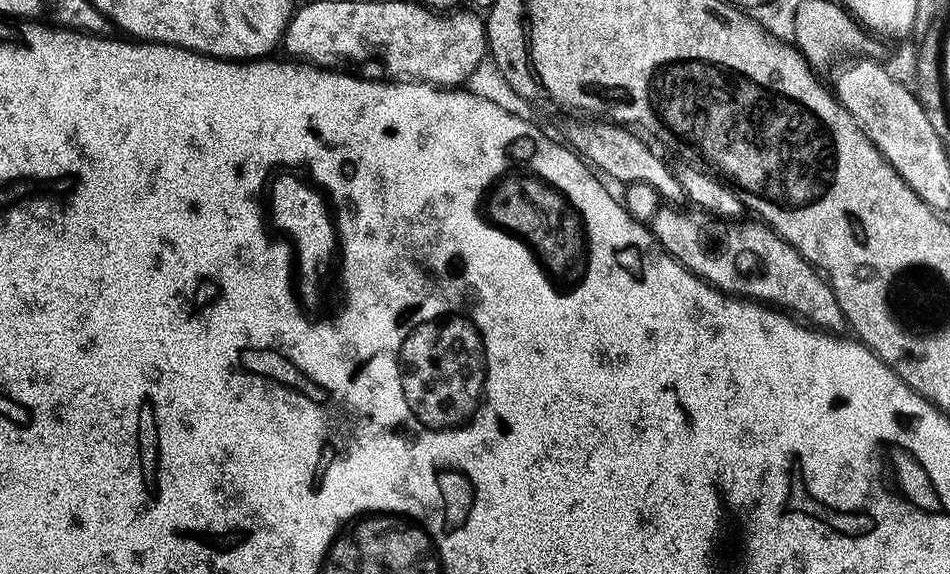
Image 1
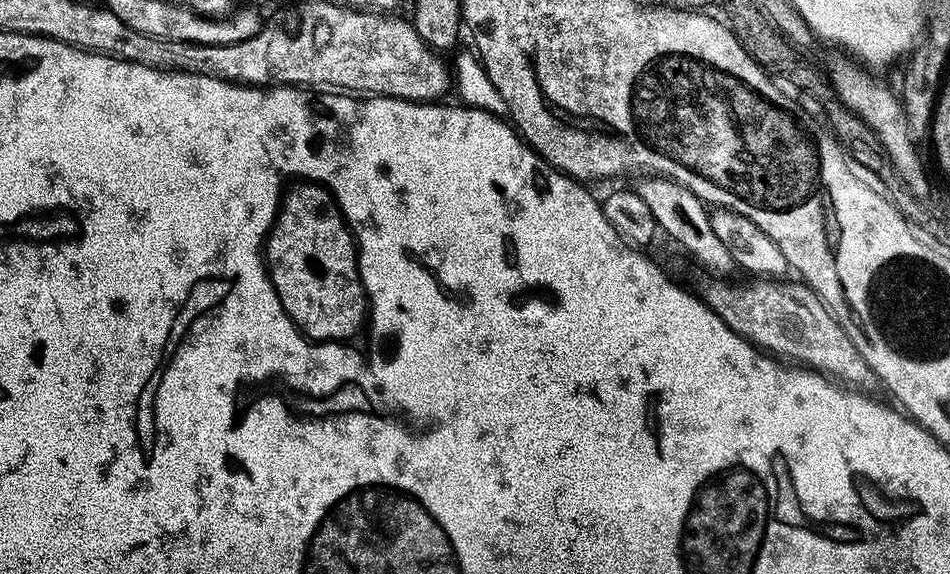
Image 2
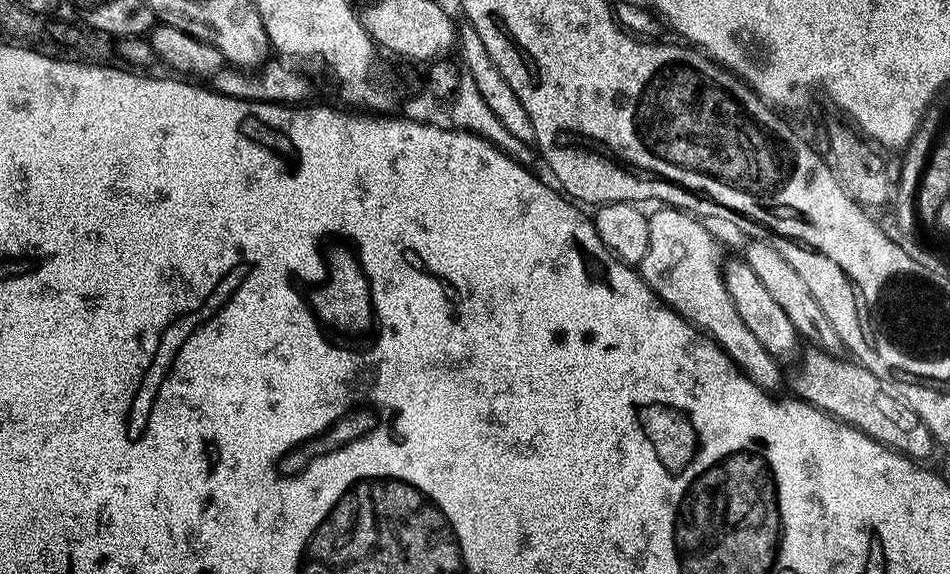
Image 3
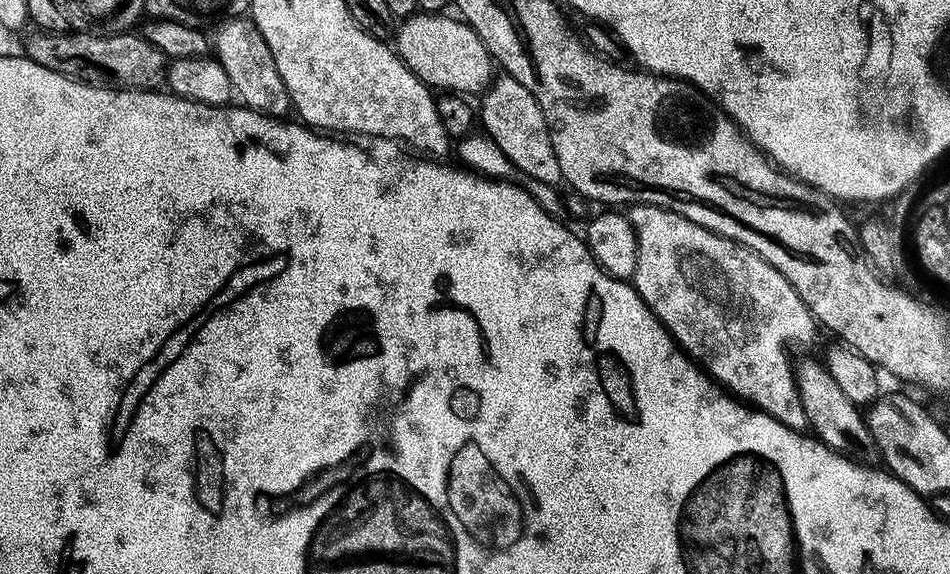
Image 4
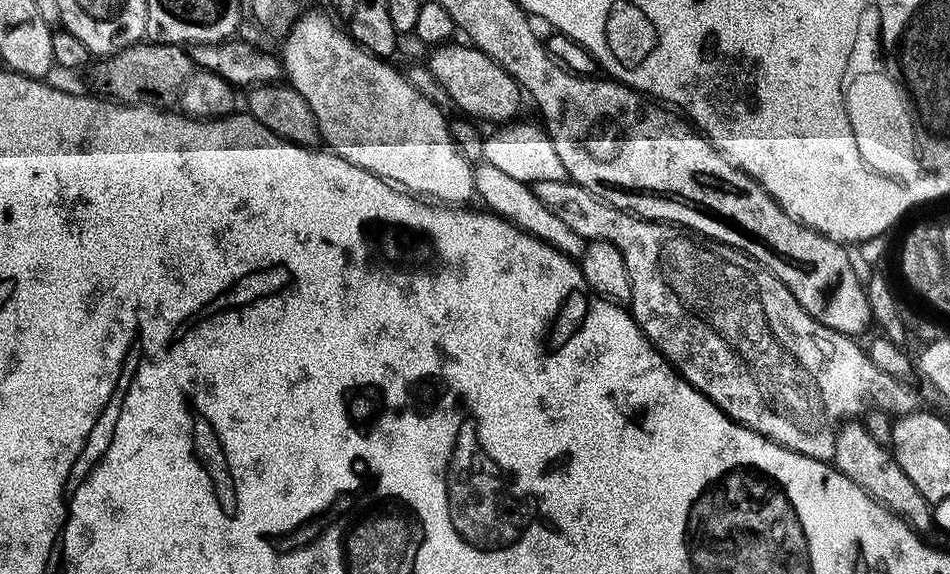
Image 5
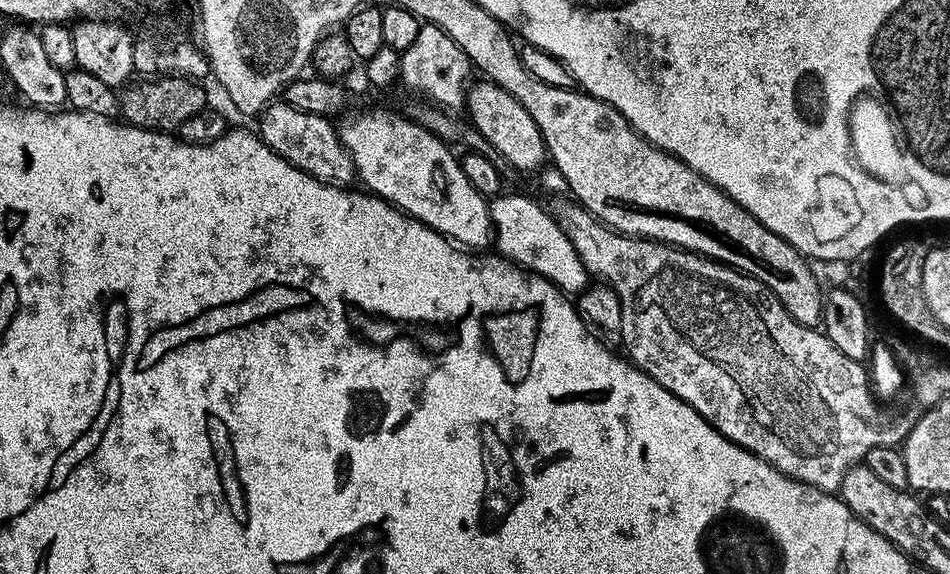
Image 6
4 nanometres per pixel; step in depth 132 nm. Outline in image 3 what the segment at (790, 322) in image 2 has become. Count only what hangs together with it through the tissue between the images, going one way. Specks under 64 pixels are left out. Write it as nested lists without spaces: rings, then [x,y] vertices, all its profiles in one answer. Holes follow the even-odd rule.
[[[808,350],[804,356],[804,373],[796,376],[792,380],[792,388],[799,399],[812,404],[822,412],[828,412],[831,416],[848,424],[852,428],[857,428],[862,434],[874,438],[879,444],[884,444],[888,448],[894,449],[902,456],[907,456],[913,462],[924,462],[934,449],[934,441],[926,422],[914,414],[912,407],[904,400],[900,399],[895,392],[889,389],[888,383],[882,378],[878,378],[869,368],[865,368],[859,362],[848,360],[836,360],[835,355],[823,350]]]

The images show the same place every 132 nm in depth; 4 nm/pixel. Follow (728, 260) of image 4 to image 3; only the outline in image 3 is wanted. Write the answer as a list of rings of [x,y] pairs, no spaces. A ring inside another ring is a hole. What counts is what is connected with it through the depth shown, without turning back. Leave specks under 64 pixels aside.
[[[671,206],[657,208],[660,209],[648,216],[650,250],[646,250],[646,258],[638,265],[640,275],[667,307],[704,335],[712,337],[758,387],[776,390],[772,388],[780,384],[781,365],[769,356],[758,338],[746,330],[746,322],[742,322],[724,285],[720,248],[715,238],[700,225],[703,223],[693,213]]]

